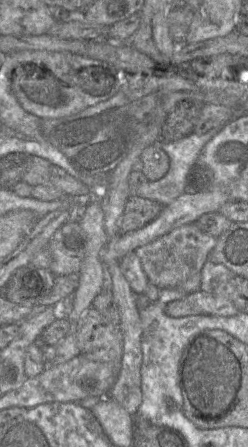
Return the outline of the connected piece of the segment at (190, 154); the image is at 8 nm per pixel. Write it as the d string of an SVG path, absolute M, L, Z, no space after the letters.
M212 129L203 135L191 133L172 142L159 141L157 144L167 154L170 167L164 177L157 181L146 181L133 195L157 201L163 207L190 188L192 169L198 164L198 157L205 144L210 141L221 129Z

